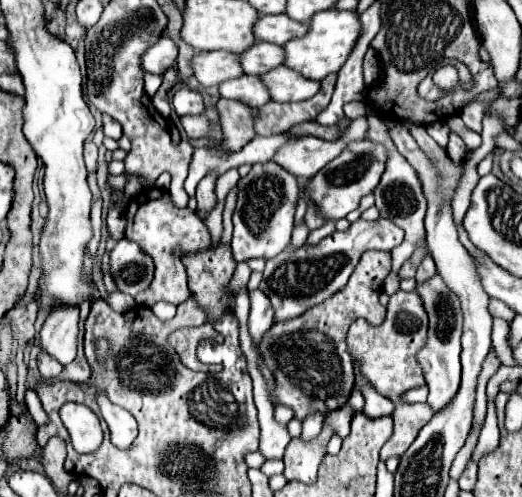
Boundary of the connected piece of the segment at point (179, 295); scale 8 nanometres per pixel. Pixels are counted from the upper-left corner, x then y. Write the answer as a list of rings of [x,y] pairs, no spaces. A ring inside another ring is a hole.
[[[157,187],[145,188],[139,196],[132,198],[127,206],[125,218],[127,218],[125,238],[135,240],[155,262],[155,278],[149,290],[141,292],[135,298],[135,302],[147,308],[157,304],[159,300],[171,302],[175,306],[185,302],[191,296],[191,292],[187,288],[187,272],[181,258],[185,254],[195,254],[211,246],[211,236],[207,226],[189,208],[175,208],[171,204],[169,192]]]

